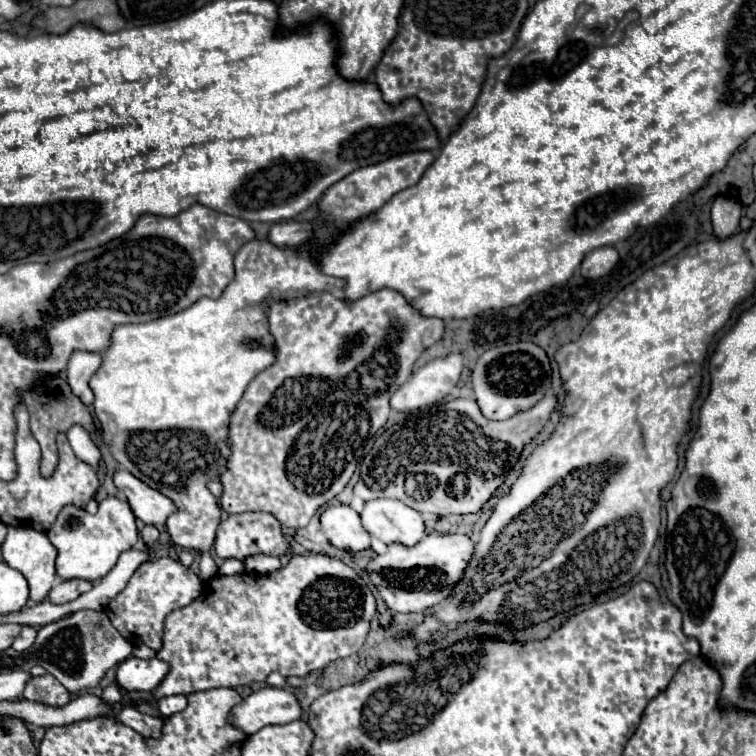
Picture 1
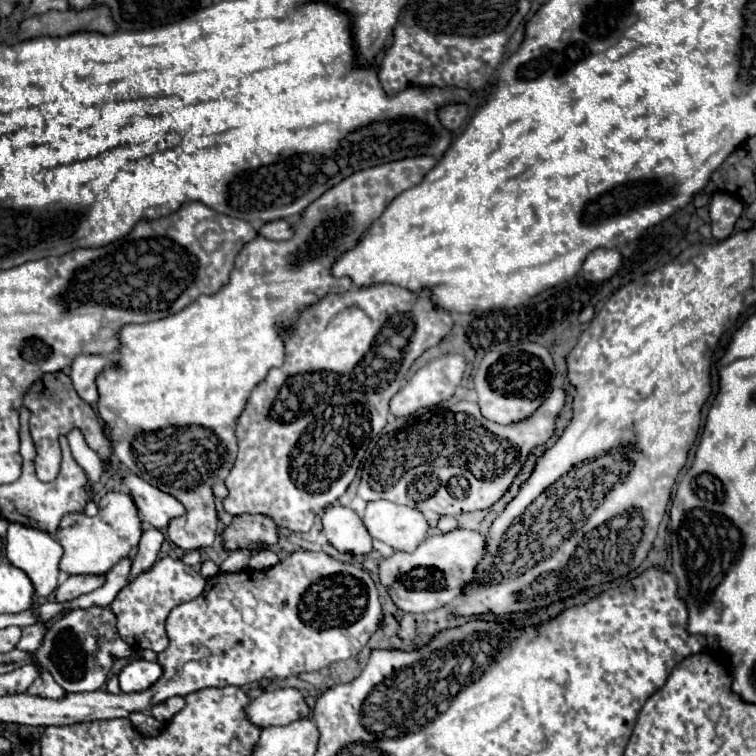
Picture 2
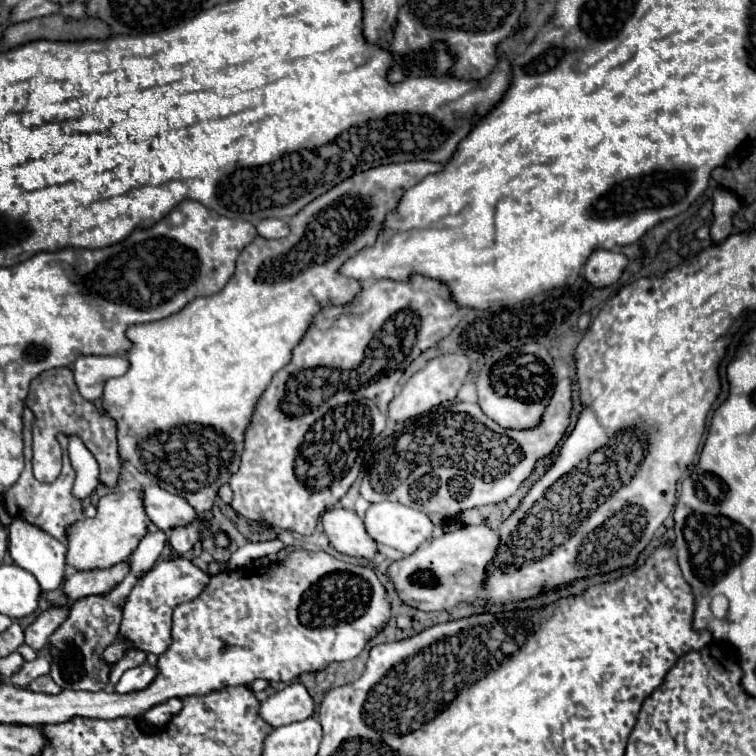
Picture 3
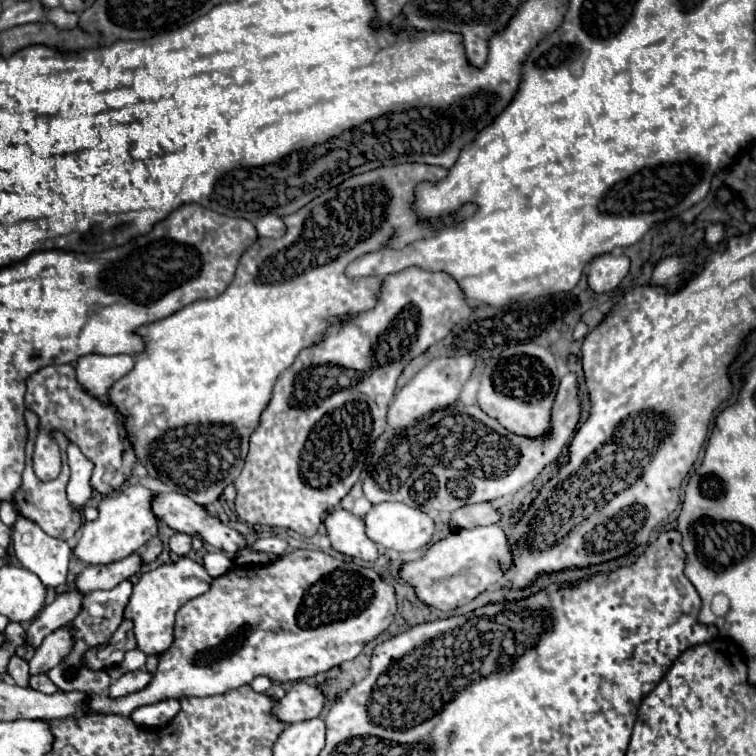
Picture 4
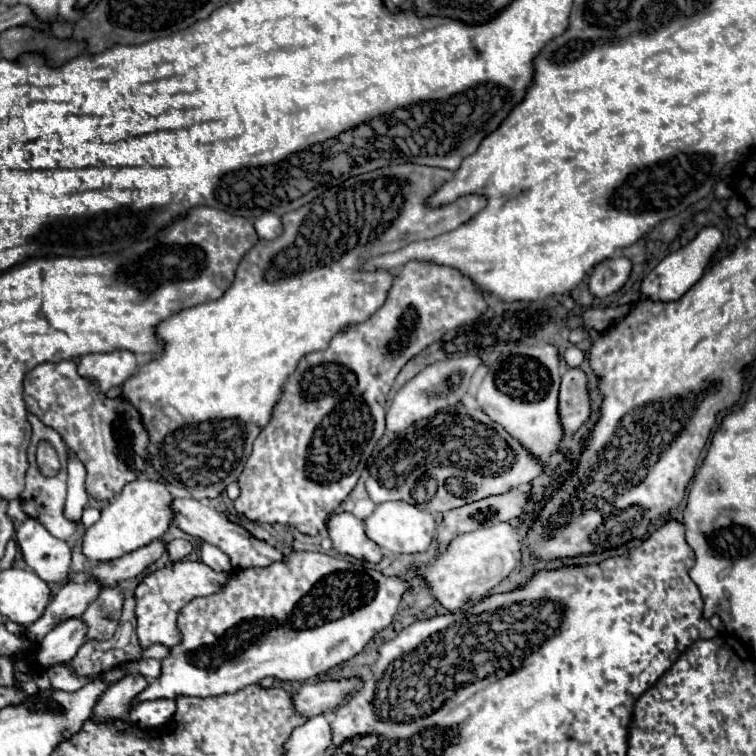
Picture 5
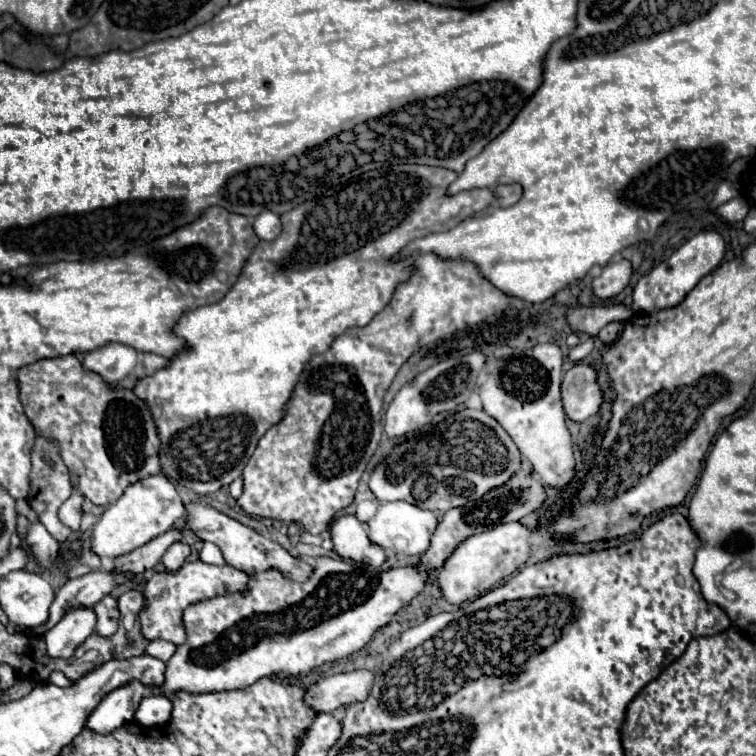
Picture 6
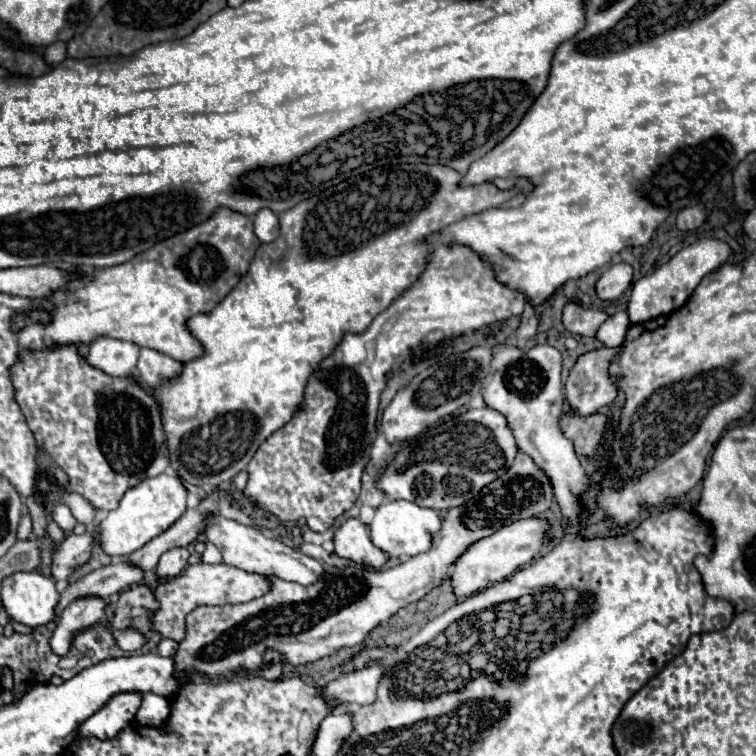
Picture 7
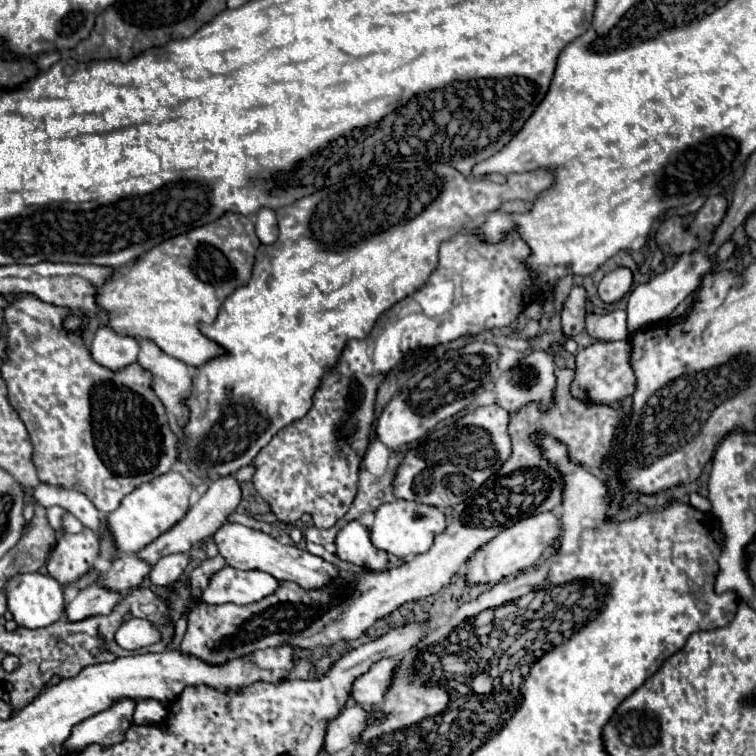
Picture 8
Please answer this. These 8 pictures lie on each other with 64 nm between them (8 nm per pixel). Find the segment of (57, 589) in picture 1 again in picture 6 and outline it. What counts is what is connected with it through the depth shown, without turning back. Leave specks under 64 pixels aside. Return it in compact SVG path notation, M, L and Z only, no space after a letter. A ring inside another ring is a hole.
M184 524L174 526L168 532L156 536L154 540L150 540L148 544L144 544L144 546L140 546L140 548L136 548L136 550L120 556L120 558L116 558L116 570L118 572L128 572L128 574L134 574L134 576L144 574L146 570L152 570L160 562L162 554L166 552L166 548L170 544L182 542L184 530L186 530Z

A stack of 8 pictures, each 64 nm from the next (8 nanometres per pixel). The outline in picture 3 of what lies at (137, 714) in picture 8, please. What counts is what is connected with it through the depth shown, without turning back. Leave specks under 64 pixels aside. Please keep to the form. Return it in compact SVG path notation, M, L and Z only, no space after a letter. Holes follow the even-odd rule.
M170 698L164 704L152 706L148 712L144 712L138 722L140 724L152 724L152 726L164 726L176 712L180 712L182 708L182 700L180 698Z

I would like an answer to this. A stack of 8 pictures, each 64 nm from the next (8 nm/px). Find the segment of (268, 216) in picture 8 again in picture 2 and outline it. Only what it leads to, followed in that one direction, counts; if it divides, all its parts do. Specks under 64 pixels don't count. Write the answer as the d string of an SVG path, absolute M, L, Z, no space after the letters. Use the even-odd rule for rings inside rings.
M272 220L262 224L258 234L268 240L288 240L292 236L292 226L288 224L288 220Z

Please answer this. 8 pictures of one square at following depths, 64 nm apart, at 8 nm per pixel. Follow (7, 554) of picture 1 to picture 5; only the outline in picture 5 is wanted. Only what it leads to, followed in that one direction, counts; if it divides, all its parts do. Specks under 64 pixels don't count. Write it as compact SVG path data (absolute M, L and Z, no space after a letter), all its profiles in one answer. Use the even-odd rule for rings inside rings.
M28 518L16 532L26 564L46 582L64 582L70 572L70 546L54 538L38 520Z

